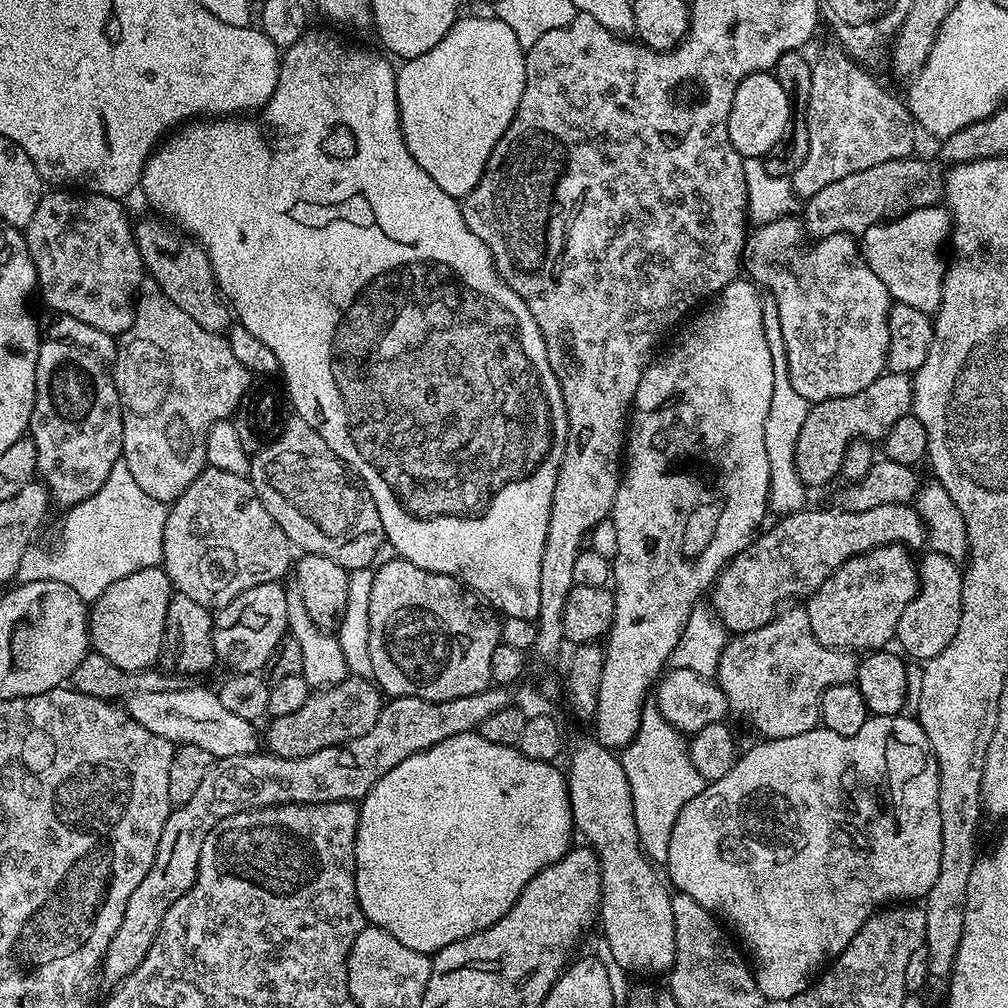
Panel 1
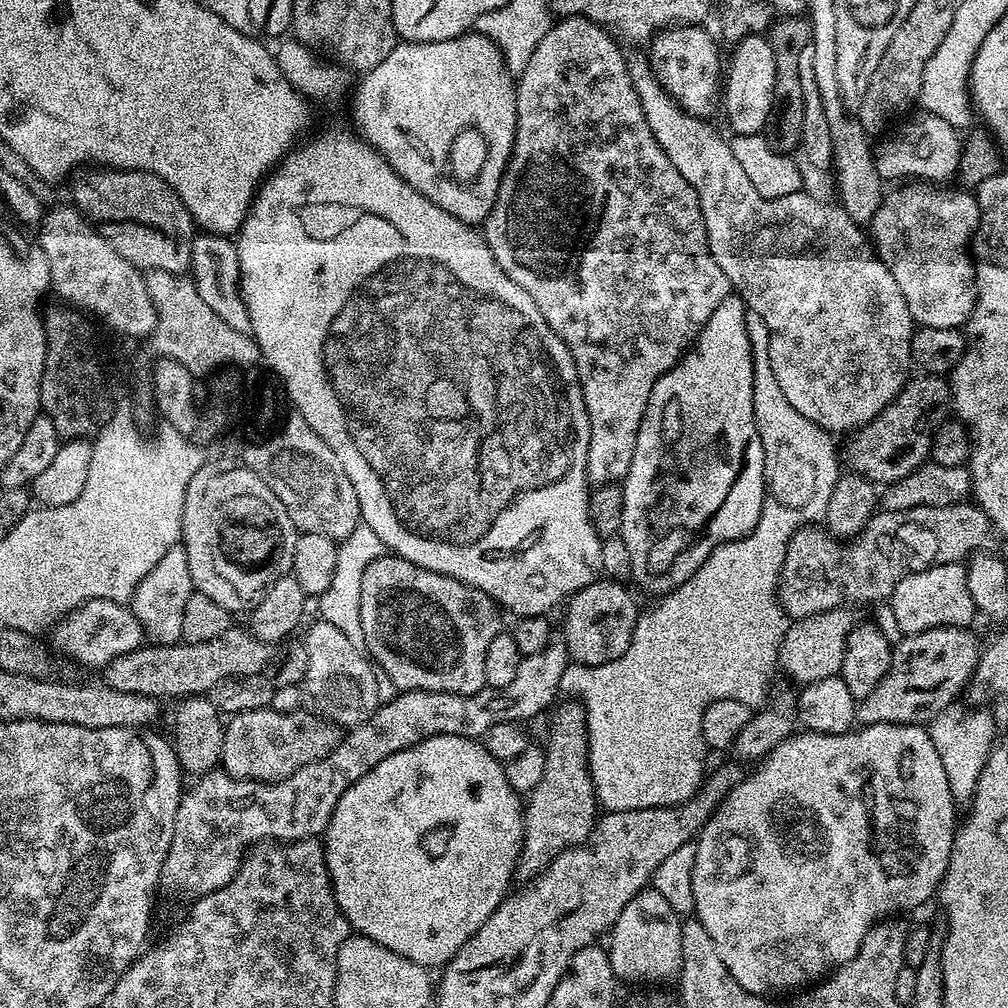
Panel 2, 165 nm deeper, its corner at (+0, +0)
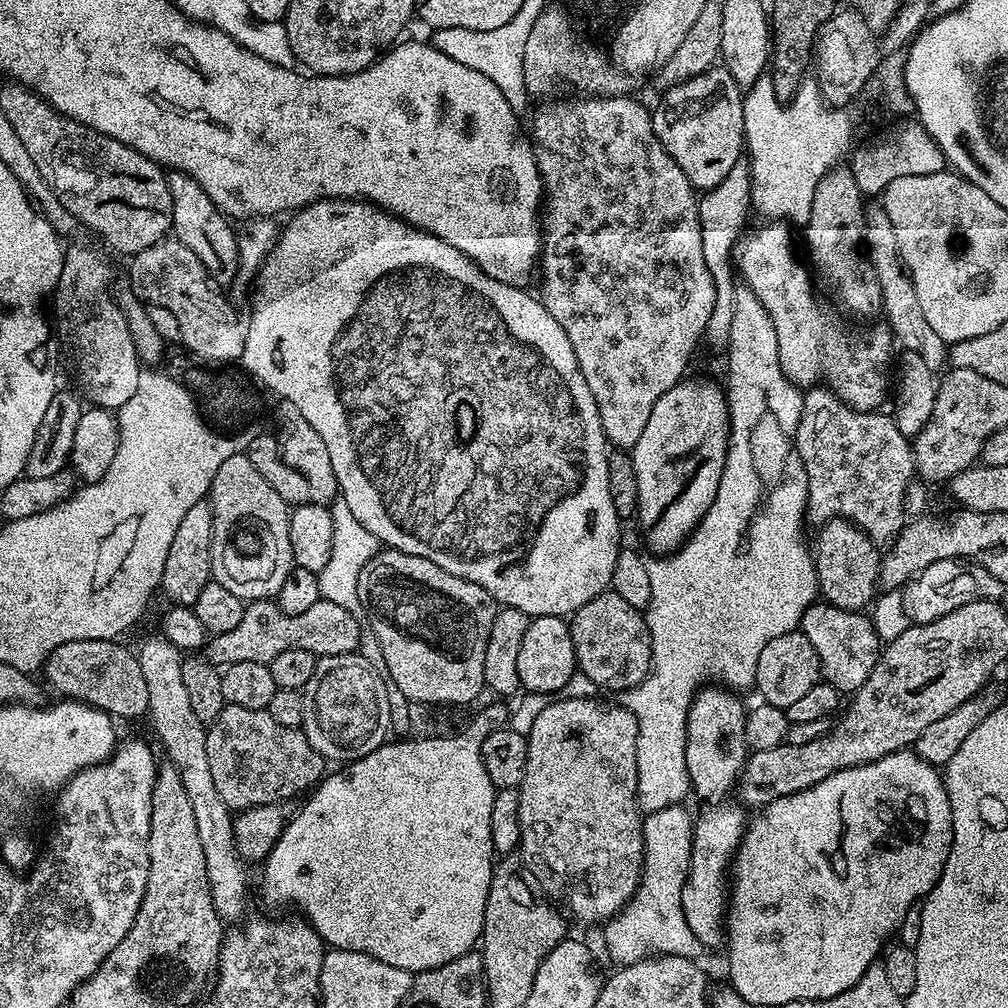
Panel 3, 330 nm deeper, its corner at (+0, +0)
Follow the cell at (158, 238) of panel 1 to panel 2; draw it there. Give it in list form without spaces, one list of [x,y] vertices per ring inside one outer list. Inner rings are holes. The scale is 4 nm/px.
[[[96,166],[81,171],[71,184],[71,203],[126,262],[141,270],[166,270],[177,274],[191,269],[192,240],[198,232],[182,198],[178,198],[162,178],[149,172]]]

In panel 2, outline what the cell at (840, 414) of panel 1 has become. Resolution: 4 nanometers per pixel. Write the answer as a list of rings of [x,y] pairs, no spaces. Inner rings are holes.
[[[916,374],[868,424],[855,429],[842,444],[842,456],[852,463],[853,473],[865,476],[877,486],[887,486],[906,478],[929,459],[932,440],[950,412],[950,384],[940,374]]]

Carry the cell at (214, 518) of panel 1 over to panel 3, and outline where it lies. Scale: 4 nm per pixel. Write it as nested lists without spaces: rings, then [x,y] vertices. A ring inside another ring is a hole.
[[[236,452],[214,474],[212,491],[212,580],[245,602],[266,600],[279,593],[291,574],[290,505],[258,474],[244,452]]]

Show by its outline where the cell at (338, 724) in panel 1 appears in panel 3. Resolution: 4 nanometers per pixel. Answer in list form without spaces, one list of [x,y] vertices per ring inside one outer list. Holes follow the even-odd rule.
[[[225,704],[218,718],[207,725],[204,737],[214,786],[218,786],[218,794],[229,810],[257,808],[263,804],[284,804],[291,796],[315,788],[326,775],[326,761],[318,750],[314,750],[314,746],[310,746],[304,731],[290,726],[278,726],[278,722],[274,722],[274,718],[270,718],[270,714],[263,708],[250,710]]]

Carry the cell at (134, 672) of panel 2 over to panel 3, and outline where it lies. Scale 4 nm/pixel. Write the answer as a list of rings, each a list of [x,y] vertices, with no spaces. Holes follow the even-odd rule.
[[[275,599],[253,600],[245,607],[242,622],[238,622],[234,630],[226,630],[226,634],[215,634],[211,637],[206,656],[217,666],[227,666],[234,662],[268,664],[278,658],[282,650],[291,648],[310,650],[318,658],[355,652],[362,639],[360,624],[356,619],[353,613],[342,610],[342,606],[329,600],[314,602],[310,610],[297,616],[282,611]]]

